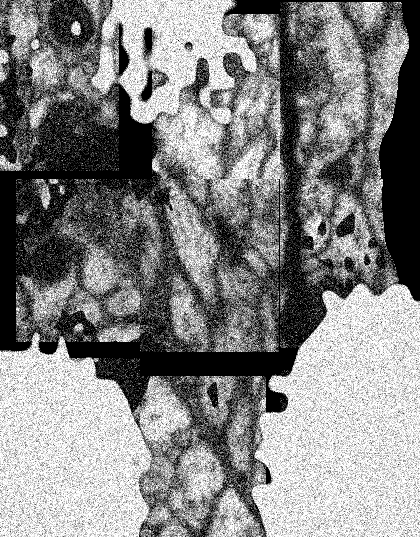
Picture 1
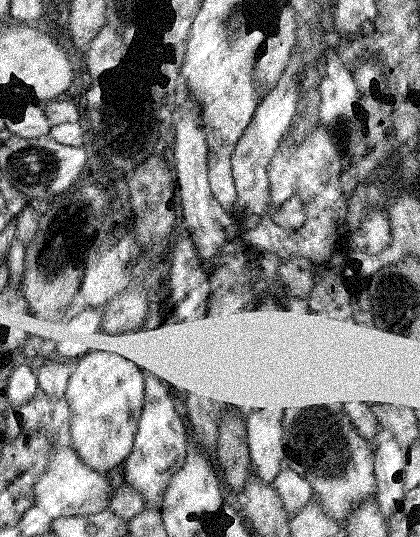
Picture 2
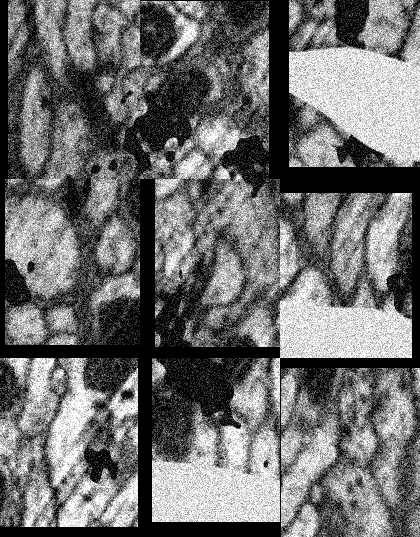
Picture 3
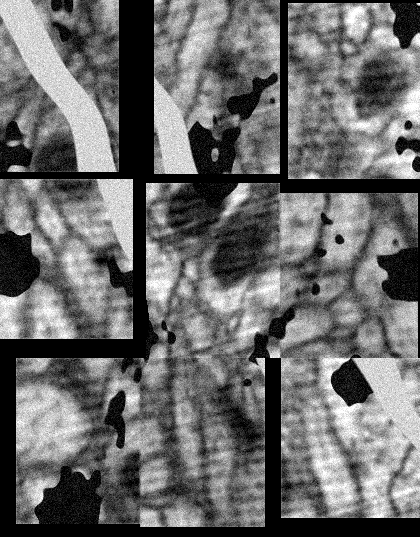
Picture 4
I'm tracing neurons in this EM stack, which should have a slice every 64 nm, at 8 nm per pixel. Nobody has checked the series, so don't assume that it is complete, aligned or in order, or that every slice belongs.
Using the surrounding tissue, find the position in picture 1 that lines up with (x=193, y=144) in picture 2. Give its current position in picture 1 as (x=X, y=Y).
(x=181, y=178)

